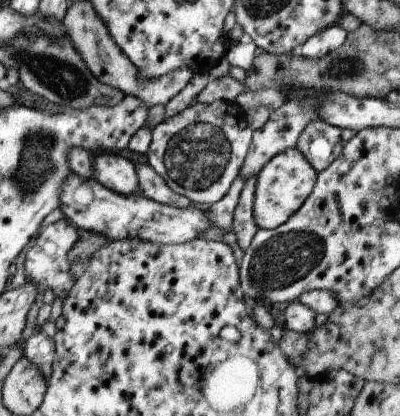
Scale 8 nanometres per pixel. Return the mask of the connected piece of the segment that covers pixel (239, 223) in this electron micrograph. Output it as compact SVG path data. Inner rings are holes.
M256 176L245 181L236 209L233 213L233 231L236 234L238 245L244 251L259 230L253 216Z

